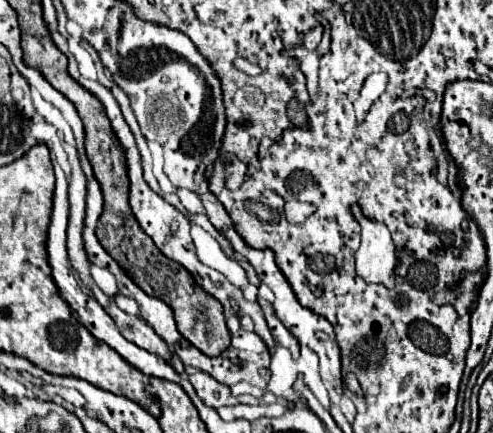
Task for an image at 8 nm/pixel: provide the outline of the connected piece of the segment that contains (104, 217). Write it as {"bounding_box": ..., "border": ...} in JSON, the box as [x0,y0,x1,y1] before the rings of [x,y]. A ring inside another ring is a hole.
{"bounding_box":[37,43,231,357],"border":[[[51,43],[51,57],[47,57],[47,69],[37,69],[37,71],[51,83],[51,87],[55,87],[59,93],[63,93],[75,105],[75,109],[83,121],[87,159],[93,167],[95,179],[101,185],[101,193],[103,193],[103,201],[105,201],[103,213],[99,217],[97,229],[95,229],[99,243],[121,265],[121,269],[135,281],[135,285],[139,285],[147,295],[165,301],[173,309],[177,331],[189,343],[193,343],[197,349],[201,349],[209,357],[223,353],[231,343],[231,335],[225,325],[221,303],[215,297],[207,295],[203,289],[199,289],[199,285],[195,285],[193,277],[187,273],[187,269],[183,265],[171,261],[155,247],[151,237],[141,231],[141,227],[137,225],[137,221],[129,209],[127,165],[125,165],[123,149],[119,149],[119,143],[115,141],[115,135],[111,133],[111,125],[109,125],[103,105],[99,105],[99,101],[95,101],[95,97],[91,97],[91,93],[87,93],[87,89],[83,89],[79,83],[75,83],[69,77],[67,57],[53,43]]]}

